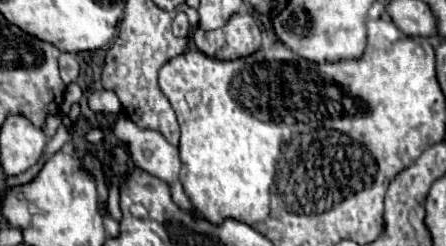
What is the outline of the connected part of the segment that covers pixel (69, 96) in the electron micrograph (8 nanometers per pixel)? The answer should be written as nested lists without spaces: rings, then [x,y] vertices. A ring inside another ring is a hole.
[[[69,84],[69,86],[67,86],[67,92],[65,92],[65,100],[63,100],[63,104],[61,104],[61,110],[67,114],[69,106],[71,106],[73,102],[79,102],[81,96],[83,96],[81,88],[79,88],[77,84]]]

